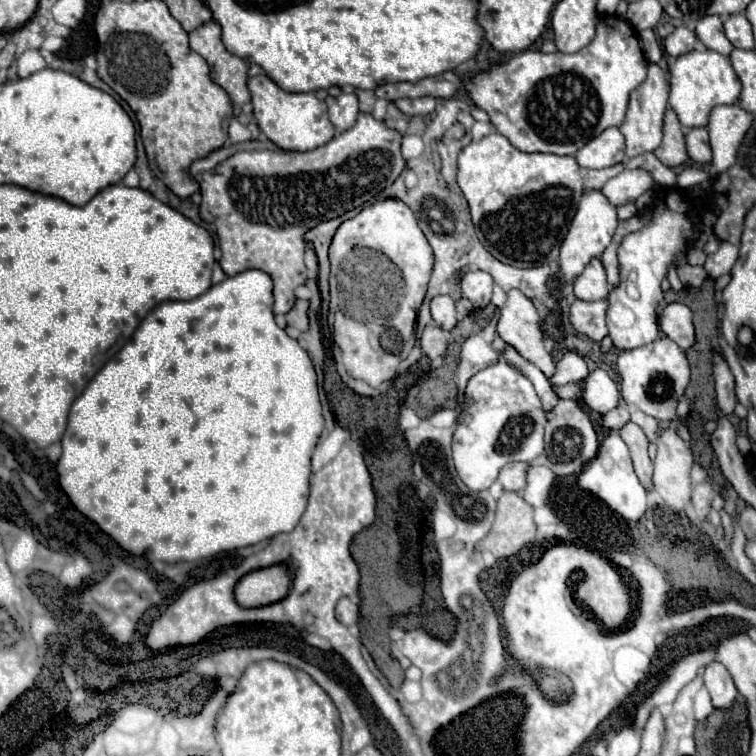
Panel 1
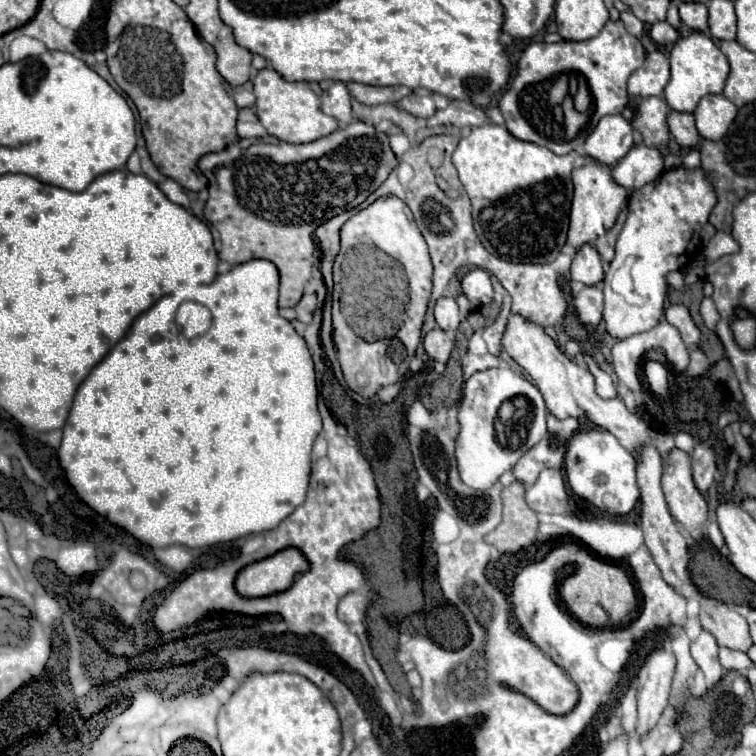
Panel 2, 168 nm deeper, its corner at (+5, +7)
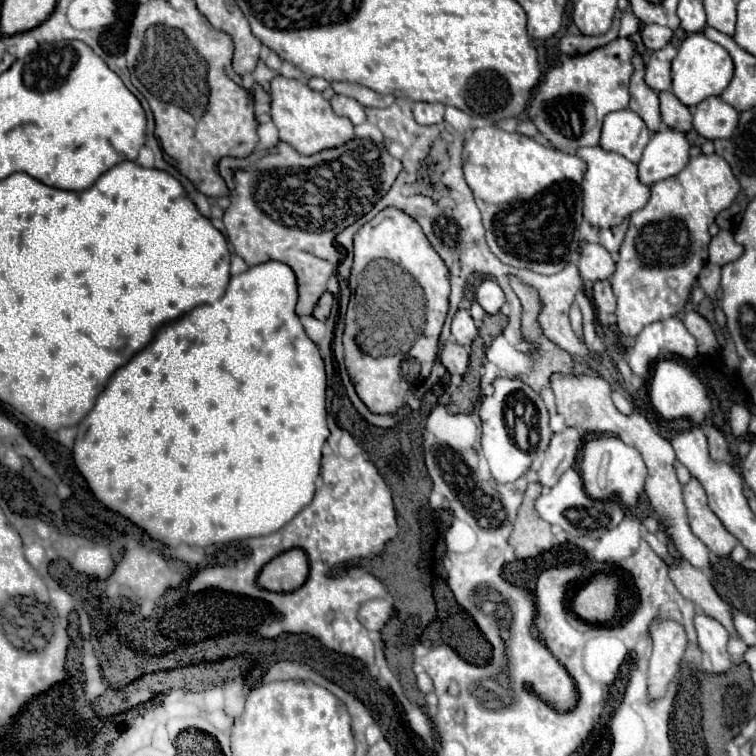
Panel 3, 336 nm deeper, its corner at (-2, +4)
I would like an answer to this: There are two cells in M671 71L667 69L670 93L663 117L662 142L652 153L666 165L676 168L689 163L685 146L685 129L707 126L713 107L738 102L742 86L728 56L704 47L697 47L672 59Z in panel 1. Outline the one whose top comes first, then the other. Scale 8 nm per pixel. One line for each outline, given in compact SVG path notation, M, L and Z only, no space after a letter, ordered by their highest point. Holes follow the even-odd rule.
M699 46L672 59L671 63L671 71L667 69L670 82L668 106L675 111L684 129L707 126L713 107L738 102L742 86L728 56Z
M667 106L663 117L662 142L652 152L666 167L676 168L689 163L684 132L675 111Z

